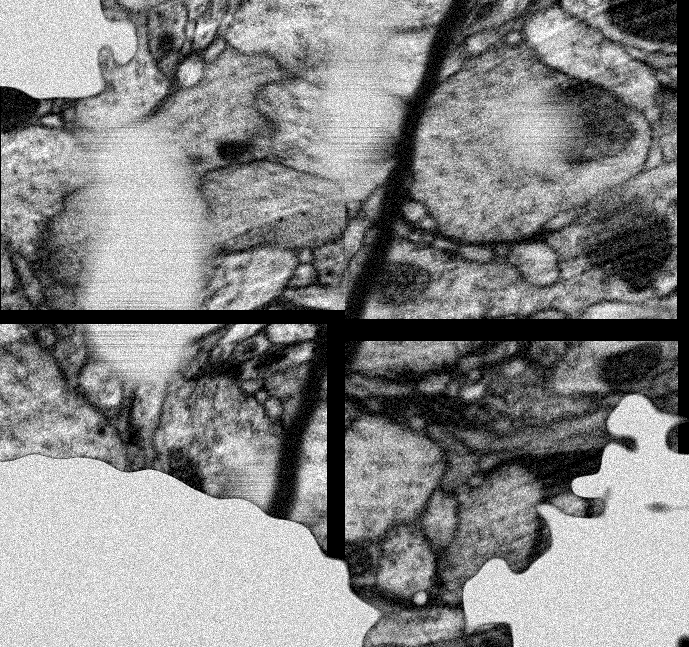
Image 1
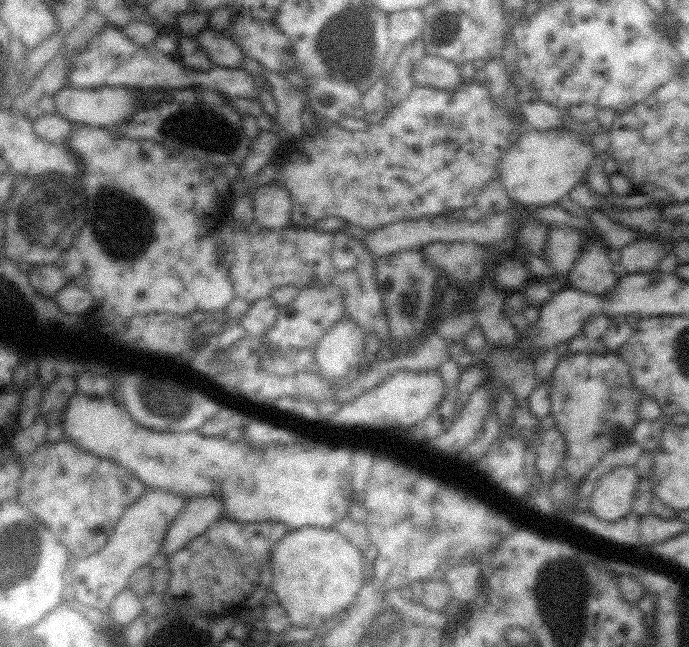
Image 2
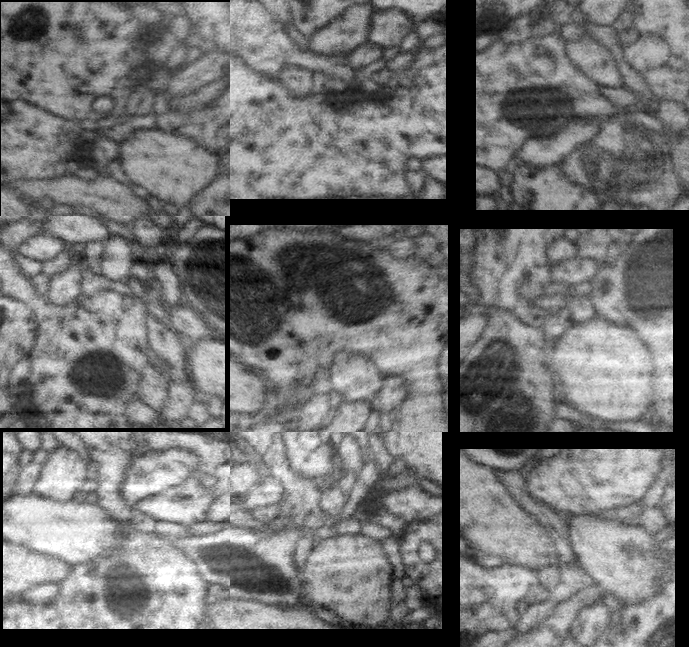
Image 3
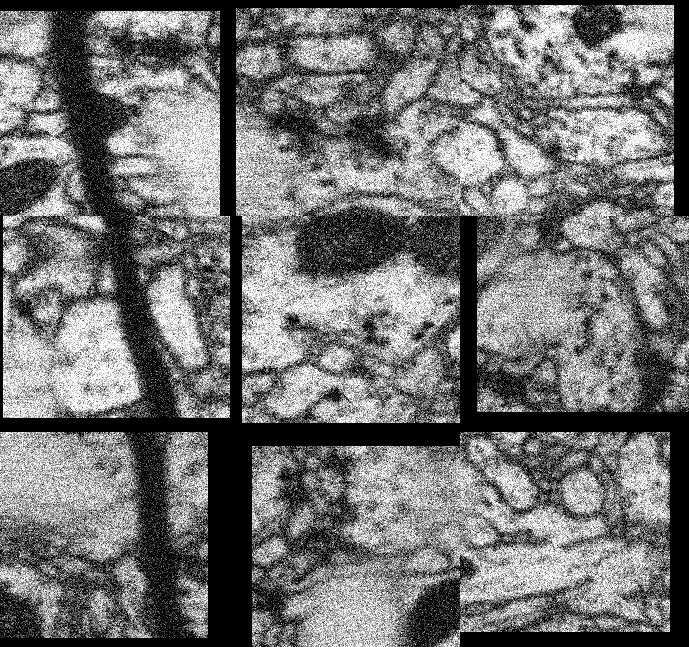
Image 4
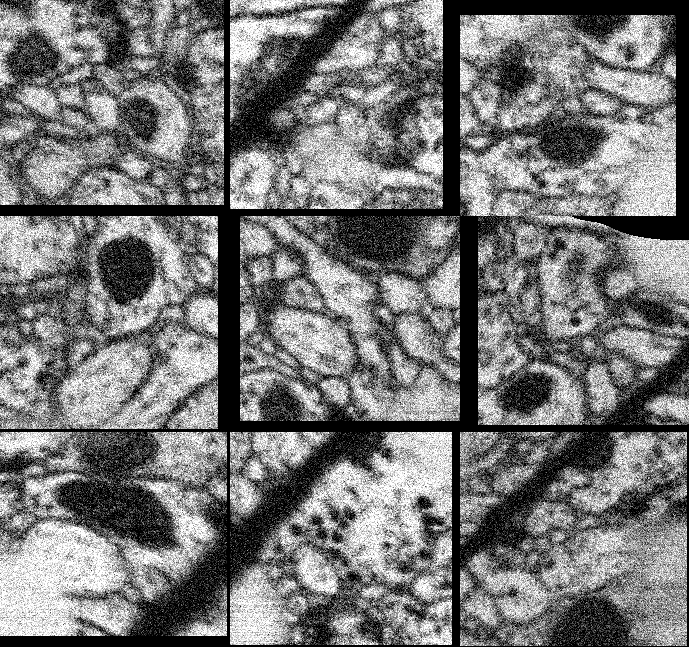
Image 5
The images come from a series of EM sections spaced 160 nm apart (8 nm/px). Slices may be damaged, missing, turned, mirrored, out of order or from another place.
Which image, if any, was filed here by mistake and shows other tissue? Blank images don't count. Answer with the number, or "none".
1

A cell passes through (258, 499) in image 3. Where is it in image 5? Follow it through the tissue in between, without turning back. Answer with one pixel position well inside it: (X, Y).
(207, 314)

